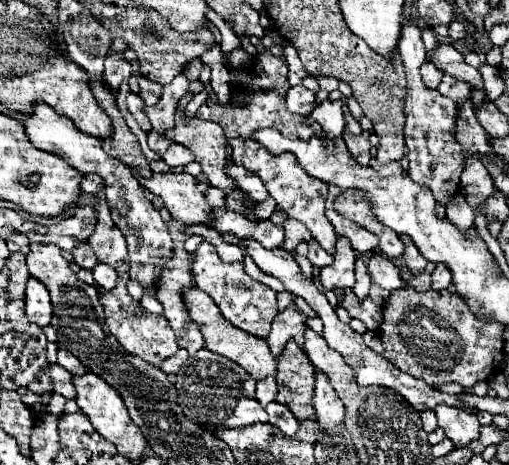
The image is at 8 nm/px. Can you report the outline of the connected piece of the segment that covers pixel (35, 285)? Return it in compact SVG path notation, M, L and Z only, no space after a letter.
M30 278L26 284L26 316L30 322L34 322L40 328L48 326L52 320L48 290L34 278Z

